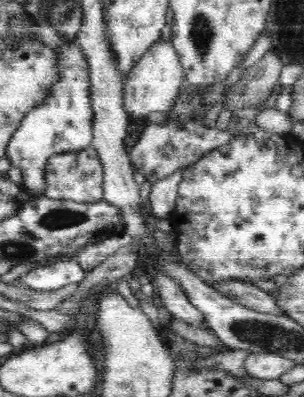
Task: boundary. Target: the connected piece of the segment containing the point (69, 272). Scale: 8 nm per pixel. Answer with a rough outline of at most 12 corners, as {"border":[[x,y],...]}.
{"border":[[76,257],[37,267],[20,284],[54,291],[79,284],[85,272]]}

